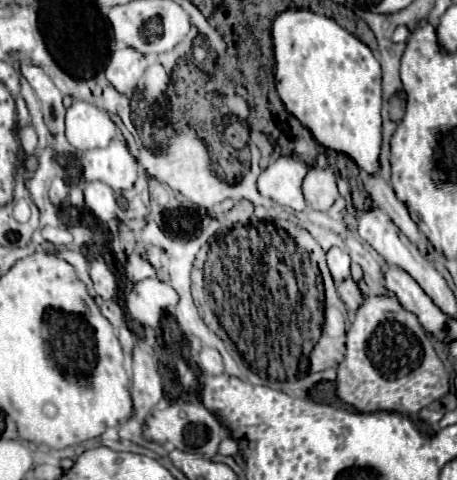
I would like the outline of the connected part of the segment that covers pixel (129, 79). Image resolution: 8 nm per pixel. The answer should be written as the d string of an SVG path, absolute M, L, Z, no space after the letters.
M117 49L105 69L107 81L123 95L131 95L147 69L147 59L135 49Z

